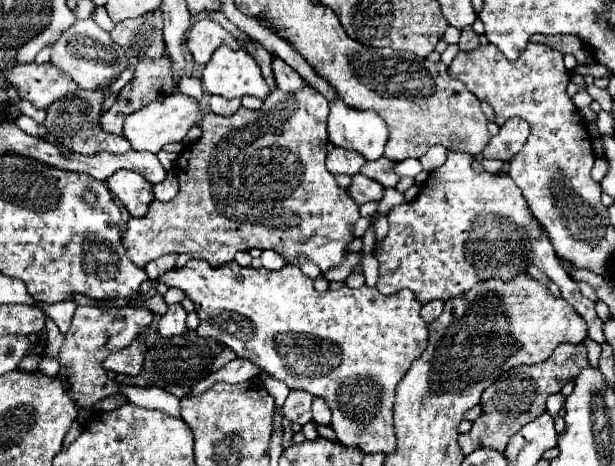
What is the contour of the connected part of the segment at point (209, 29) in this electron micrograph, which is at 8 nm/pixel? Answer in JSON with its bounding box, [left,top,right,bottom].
[185,19,239,65]

